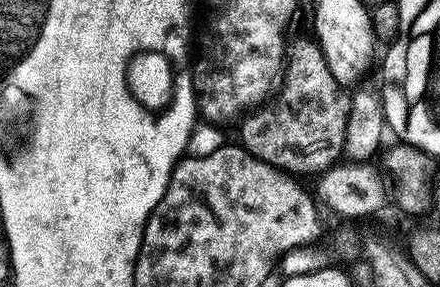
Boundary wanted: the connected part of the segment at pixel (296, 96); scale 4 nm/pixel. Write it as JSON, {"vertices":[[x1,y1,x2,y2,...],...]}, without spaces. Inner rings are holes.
{"vertices":[[299,38,296,42,294,39,290,43,283,85,274,99,275,107,264,105,238,123,238,141,243,149,257,156,257,160,265,160,265,164,277,166,292,176,322,175,344,157,343,145,351,111,351,94,335,79,333,72,329,72,318,41,308,38]]}

